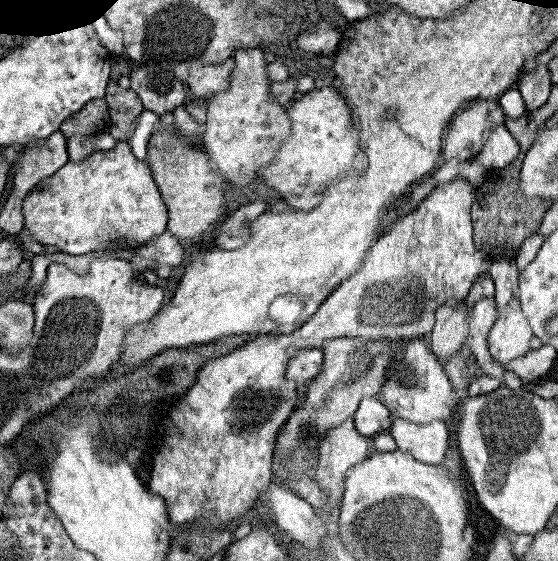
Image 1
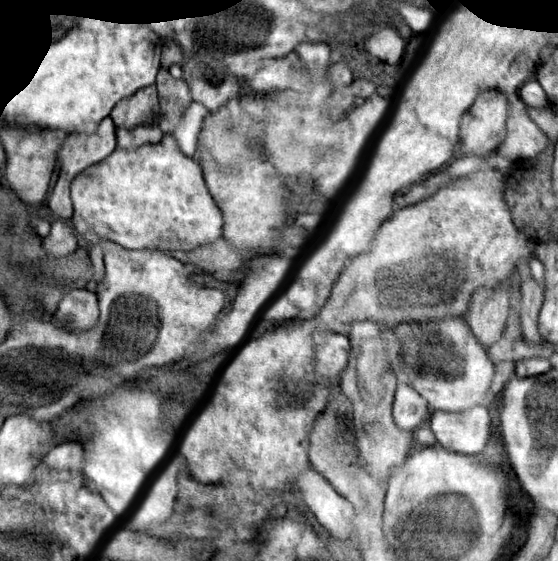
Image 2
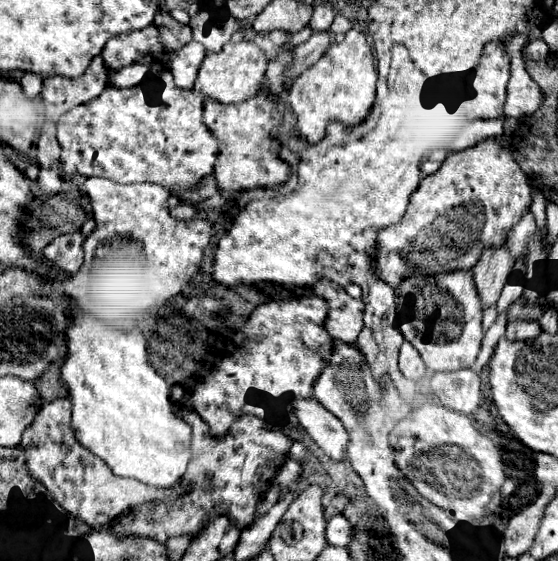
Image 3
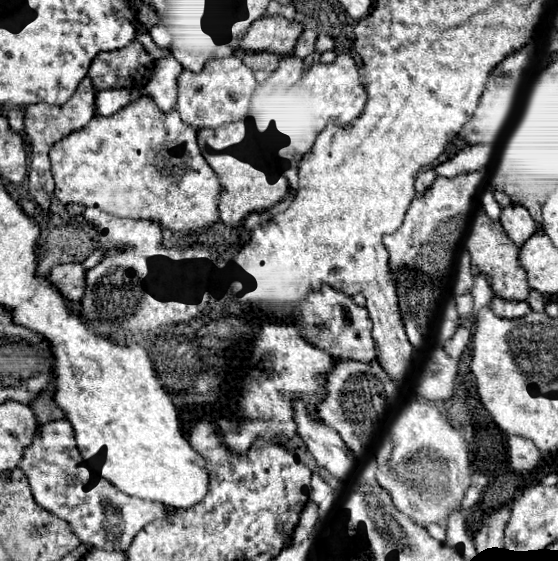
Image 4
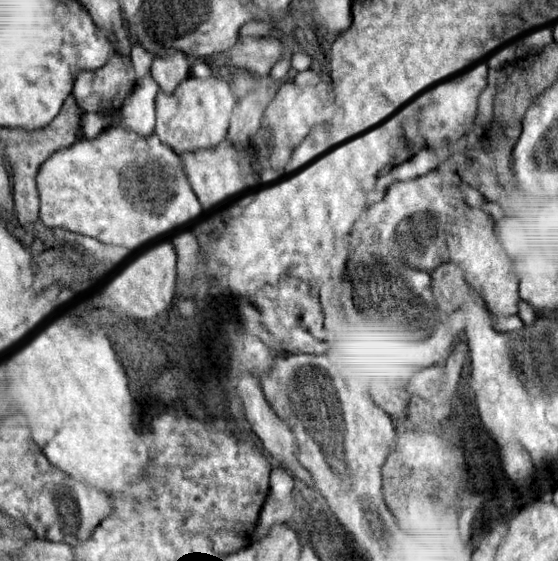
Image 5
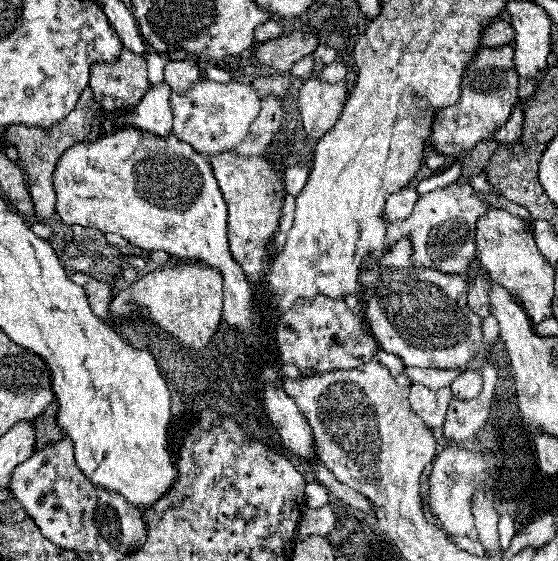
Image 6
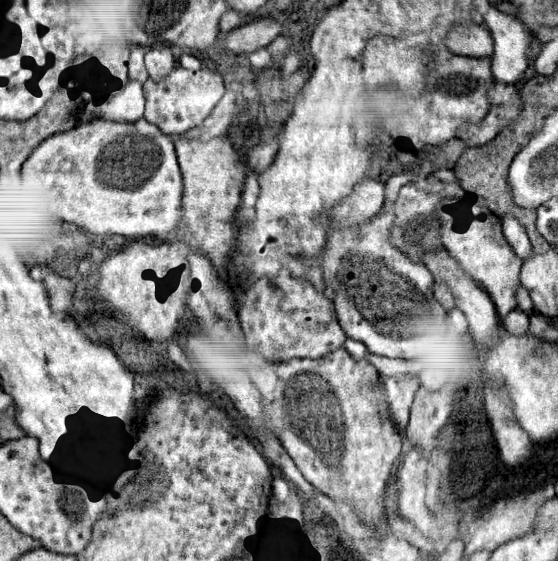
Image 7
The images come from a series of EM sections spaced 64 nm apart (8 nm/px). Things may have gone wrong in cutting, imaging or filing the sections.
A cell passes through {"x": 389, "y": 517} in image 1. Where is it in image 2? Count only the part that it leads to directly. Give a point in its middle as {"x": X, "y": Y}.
{"x": 456, "y": 493}

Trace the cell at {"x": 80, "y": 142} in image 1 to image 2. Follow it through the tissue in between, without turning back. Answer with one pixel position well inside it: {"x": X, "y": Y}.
{"x": 124, "y": 137}

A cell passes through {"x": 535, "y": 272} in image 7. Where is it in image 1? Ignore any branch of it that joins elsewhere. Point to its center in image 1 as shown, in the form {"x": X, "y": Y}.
{"x": 509, "y": 338}

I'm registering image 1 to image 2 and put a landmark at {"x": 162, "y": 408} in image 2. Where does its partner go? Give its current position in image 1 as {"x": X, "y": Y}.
{"x": 103, "y": 423}

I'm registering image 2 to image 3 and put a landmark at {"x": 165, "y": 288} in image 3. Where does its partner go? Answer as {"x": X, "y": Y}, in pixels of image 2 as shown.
{"x": 179, "y": 347}

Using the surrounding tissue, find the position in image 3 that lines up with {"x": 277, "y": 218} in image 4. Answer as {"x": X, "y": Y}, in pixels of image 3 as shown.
{"x": 275, "y": 203}

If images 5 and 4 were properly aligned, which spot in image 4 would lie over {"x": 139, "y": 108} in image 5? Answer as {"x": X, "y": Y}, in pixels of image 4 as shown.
{"x": 159, "y": 88}

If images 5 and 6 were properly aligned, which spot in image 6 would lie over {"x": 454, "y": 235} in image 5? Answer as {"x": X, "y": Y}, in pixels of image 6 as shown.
{"x": 486, "y": 240}

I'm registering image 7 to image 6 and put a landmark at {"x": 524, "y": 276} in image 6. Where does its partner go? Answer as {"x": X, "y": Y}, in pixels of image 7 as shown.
{"x": 491, "y": 267}

